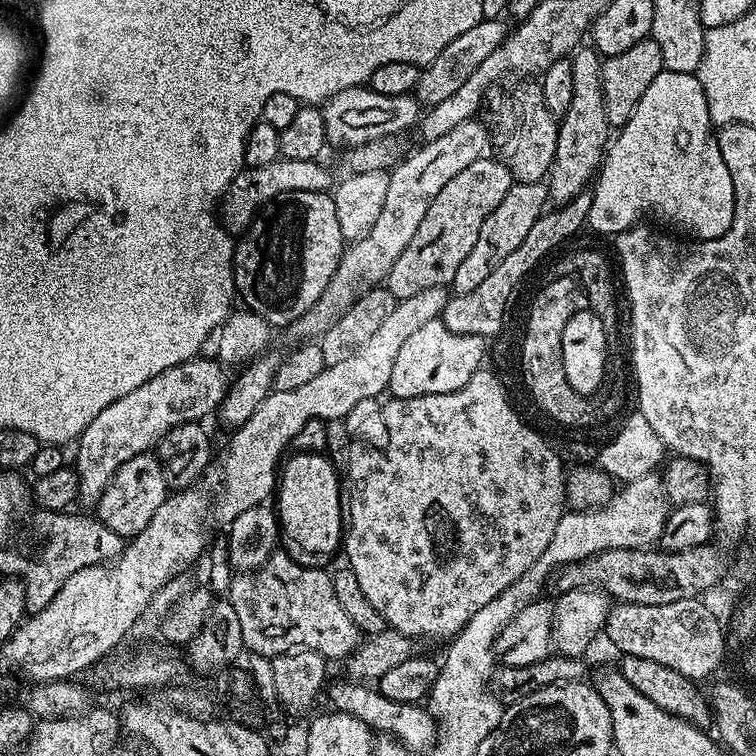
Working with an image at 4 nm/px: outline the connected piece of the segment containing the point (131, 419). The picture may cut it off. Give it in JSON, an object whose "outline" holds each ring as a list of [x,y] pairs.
{"outline":[[[204,359],[188,360],[184,364],[174,366],[162,374],[150,378],[145,384],[138,386],[138,390],[130,390],[130,394],[110,402],[110,406],[106,406],[106,410],[102,410],[102,414],[98,414],[98,418],[94,418],[94,422],[90,422],[86,426],[86,430],[80,435],[80,439],[75,445],[77,448],[74,467],[76,476],[80,479],[78,500],[81,505],[83,503],[88,506],[97,504],[100,501],[102,490],[106,490],[106,486],[112,481],[116,471],[130,458],[151,453],[170,429],[176,428],[179,424],[203,421],[205,419],[203,416],[208,416],[211,412],[213,415],[219,409],[230,385],[229,369],[219,359]]]}

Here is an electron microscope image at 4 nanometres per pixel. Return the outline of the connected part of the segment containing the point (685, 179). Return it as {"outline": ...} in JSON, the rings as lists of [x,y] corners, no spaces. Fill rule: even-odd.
{"outline":[[[660,72],[658,78],[646,86],[646,94],[642,94],[642,102],[638,102],[634,114],[630,114],[623,128],[607,145],[604,162],[591,189],[592,205],[587,227],[593,228],[592,232],[596,234],[619,234],[627,228],[637,227],[643,216],[657,216],[669,224],[669,229],[677,228],[672,230],[692,240],[717,240],[726,234],[734,222],[736,199],[734,182],[730,170],[726,170],[726,162],[722,162],[722,150],[716,137],[699,75]]]}

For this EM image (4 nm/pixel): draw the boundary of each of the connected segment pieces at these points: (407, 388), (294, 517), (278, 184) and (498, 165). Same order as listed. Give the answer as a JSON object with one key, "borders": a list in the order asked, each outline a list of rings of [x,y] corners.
{"borders":[[[[437,318],[426,322],[402,342],[402,350],[398,350],[398,359],[394,361],[394,371],[390,373],[387,391],[395,398],[418,398],[426,394],[450,394],[476,372],[481,371],[484,360],[485,337],[474,334],[454,334],[447,328],[443,320]]],[[[314,452],[289,455],[278,476],[282,548],[303,568],[324,568],[342,544],[342,480],[328,458]]],[[[281,158],[270,162],[270,166],[241,168],[218,201],[218,219],[221,226],[228,231],[229,236],[236,238],[248,231],[264,205],[270,203],[276,196],[298,190],[328,192],[333,187],[334,179],[332,180],[331,174],[322,165],[320,160],[285,160]]],[[[499,158],[488,159],[470,162],[470,166],[454,174],[454,178],[450,178],[450,182],[446,182],[442,190],[438,190],[438,198],[430,202],[430,210],[426,210],[426,218],[422,218],[414,238],[410,238],[410,246],[406,246],[402,254],[398,254],[398,262],[394,262],[386,277],[386,287],[396,296],[397,301],[410,298],[414,294],[422,294],[422,290],[451,285],[458,265],[466,258],[466,254],[470,254],[478,233],[482,231],[482,222],[490,215],[490,210],[494,210],[494,206],[498,206],[498,202],[506,198],[506,190],[510,190],[514,182],[510,170]]]]}

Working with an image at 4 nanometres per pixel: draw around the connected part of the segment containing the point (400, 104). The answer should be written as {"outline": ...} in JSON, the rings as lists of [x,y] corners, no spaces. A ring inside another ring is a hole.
{"outline":[[[361,86],[338,90],[322,105],[326,122],[326,138],[331,147],[347,150],[383,136],[397,137],[406,128],[415,129],[422,116],[422,105],[415,95],[383,96],[374,89]]]}

